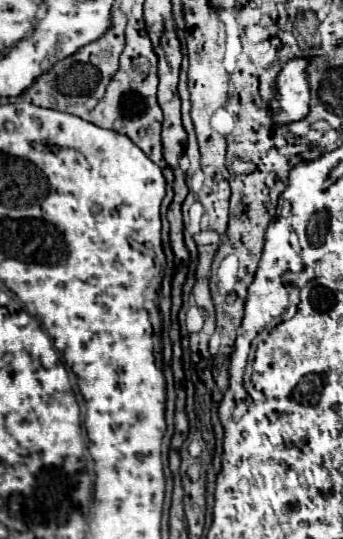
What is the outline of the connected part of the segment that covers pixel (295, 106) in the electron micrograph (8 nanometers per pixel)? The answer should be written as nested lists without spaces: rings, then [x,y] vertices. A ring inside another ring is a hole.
[[[295,59],[283,67],[283,73],[277,79],[277,97],[273,101],[275,107],[275,123],[299,121],[309,113],[309,83],[305,75],[307,61]]]

